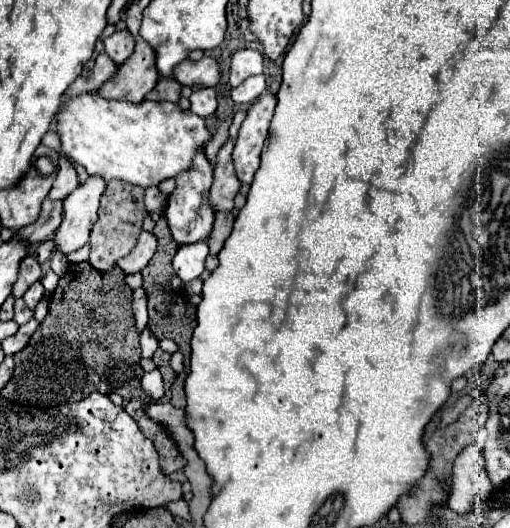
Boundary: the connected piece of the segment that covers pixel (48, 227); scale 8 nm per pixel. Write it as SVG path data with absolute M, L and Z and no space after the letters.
M47 198L43 202L43 210L41 210L39 218L33 224L21 228L19 234L23 238L27 238L35 246L37 242L47 240L51 234L55 234L55 230L59 228L61 220L63 220L63 204L61 204L61 200Z

